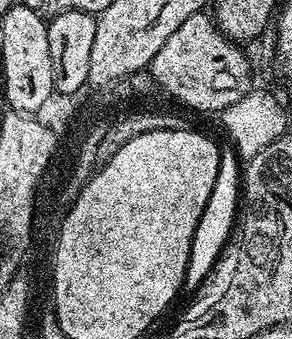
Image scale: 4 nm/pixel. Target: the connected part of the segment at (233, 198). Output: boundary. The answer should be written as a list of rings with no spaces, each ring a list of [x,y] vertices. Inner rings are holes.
[[[224,141],[219,144],[218,175],[211,189],[210,198],[206,201],[206,208],[199,218],[198,228],[195,229],[194,241],[191,242],[191,253],[188,258],[187,272],[184,274],[185,290],[197,290],[204,283],[205,277],[212,271],[221,249],[228,243],[236,220],[240,213],[240,200],[242,197],[242,169],[240,159],[231,142]]]

